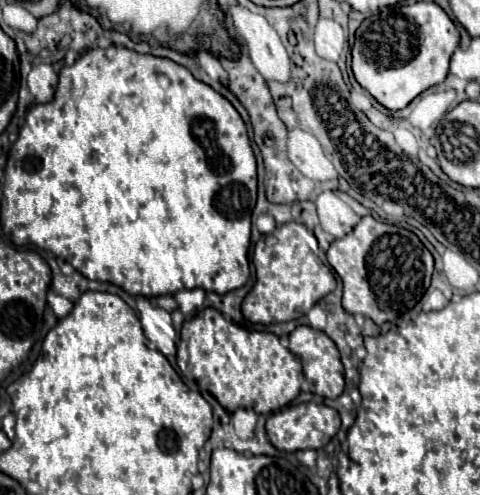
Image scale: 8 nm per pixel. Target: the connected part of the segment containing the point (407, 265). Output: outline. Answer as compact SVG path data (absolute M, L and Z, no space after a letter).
M364 216L350 234L334 240L326 252L330 266L338 272L344 284L342 306L350 314L372 318L378 326L400 318L416 306L430 286L434 258L418 236L406 228L378 222Z

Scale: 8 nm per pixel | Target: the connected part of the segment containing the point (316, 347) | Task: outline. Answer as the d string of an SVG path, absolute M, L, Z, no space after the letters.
M298 326L290 334L290 352L302 362L304 376L322 398L338 398L344 392L344 366L336 344L320 330Z

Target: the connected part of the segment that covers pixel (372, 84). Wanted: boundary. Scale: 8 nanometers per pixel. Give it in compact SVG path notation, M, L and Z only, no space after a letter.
M414 2L384 8L366 18L356 30L352 48L352 70L366 88L388 110L402 110L420 92L442 84L448 74L452 52L460 44L460 34L450 16L434 2Z

